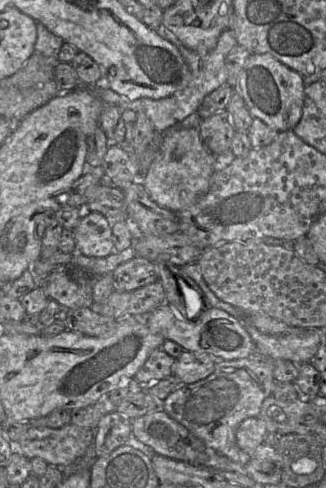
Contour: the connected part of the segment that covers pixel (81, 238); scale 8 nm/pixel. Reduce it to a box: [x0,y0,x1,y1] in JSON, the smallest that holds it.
[73,211,115,257]

